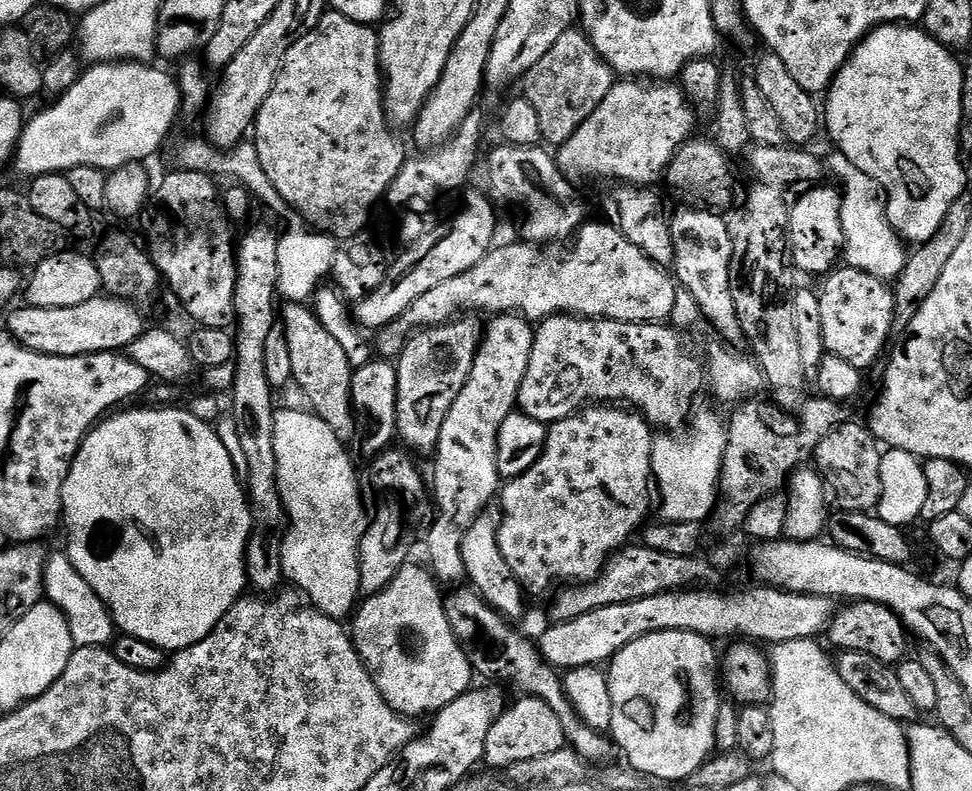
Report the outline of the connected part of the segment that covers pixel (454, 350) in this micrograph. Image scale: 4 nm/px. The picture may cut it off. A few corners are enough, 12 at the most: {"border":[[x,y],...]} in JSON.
{"border":[[464,314],[408,337],[396,434],[435,453],[484,337]]}

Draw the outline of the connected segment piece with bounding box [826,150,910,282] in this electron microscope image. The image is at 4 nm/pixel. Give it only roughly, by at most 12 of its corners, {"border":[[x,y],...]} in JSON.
{"border":[[838,150],[843,263],[895,282],[910,252],[884,189]]}

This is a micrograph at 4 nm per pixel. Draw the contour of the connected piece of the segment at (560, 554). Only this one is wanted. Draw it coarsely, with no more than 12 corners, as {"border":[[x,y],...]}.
{"border":[[585,406],[503,485],[529,597],[594,580],[645,523],[653,429]]}

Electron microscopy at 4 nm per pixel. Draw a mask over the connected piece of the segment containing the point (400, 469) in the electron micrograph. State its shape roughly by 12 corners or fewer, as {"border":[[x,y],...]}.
{"border":[[389,447],[359,473],[360,591],[384,591],[434,515],[417,457]]}

